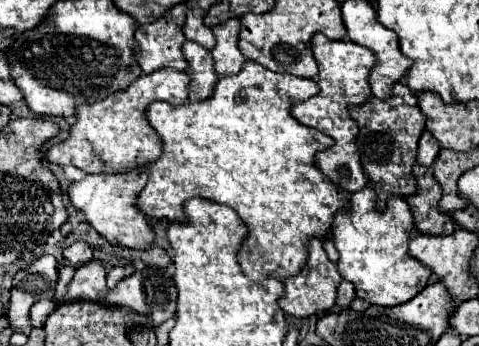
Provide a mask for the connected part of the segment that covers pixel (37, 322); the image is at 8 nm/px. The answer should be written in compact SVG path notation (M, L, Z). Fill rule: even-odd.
M40 300L32 306L30 310L30 320L33 327L42 328L46 318L52 314L52 310L56 308L56 304L52 300Z

